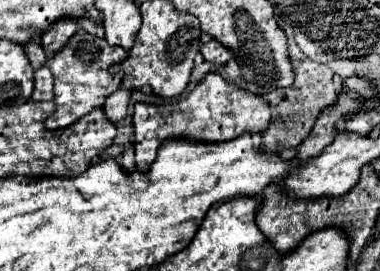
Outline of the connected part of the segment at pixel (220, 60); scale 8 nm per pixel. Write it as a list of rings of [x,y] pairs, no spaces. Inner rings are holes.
[[[208,41],[202,49],[200,49],[200,53],[202,53],[202,57],[204,57],[204,61],[210,61],[210,63],[216,63],[216,65],[226,65],[226,61],[230,59],[230,51],[224,47],[224,45],[220,45],[218,41]]]

